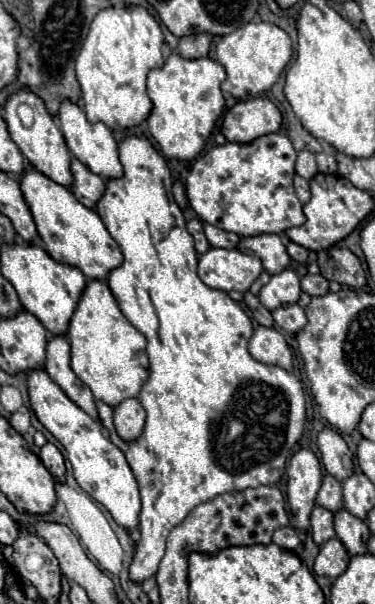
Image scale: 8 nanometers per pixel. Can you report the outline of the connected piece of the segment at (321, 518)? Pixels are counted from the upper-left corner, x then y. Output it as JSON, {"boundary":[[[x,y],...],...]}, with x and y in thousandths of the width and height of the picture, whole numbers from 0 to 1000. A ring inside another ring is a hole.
{"boundary":[[[840,838],[835,841],[835,851],[829,851],[829,884],[835,884],[840,901],[851,901],[851,904],[867,894],[893,887],[893,877],[888,877],[888,848],[883,844],[872,844],[861,838]]]}

